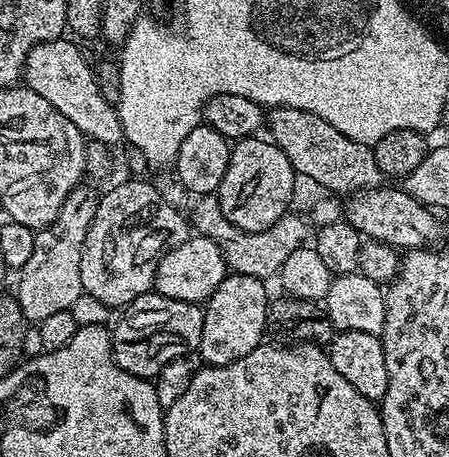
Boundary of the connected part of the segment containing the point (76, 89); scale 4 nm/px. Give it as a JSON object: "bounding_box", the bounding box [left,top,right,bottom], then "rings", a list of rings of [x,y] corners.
{"bounding_box":[22,37,124,148],"rings":[[[66,37],[55,38],[51,42],[42,42],[37,44],[30,52],[23,65],[22,81],[27,89],[37,92],[37,96],[41,96],[44,100],[49,100],[49,104],[53,104],[53,108],[57,108],[57,112],[61,112],[61,116],[65,116],[65,120],[69,120],[83,133],[84,139],[103,142],[110,148],[117,147],[118,142],[124,141],[123,128],[119,119],[119,111],[109,100],[105,100],[105,96],[101,96],[101,88],[95,79],[95,72],[92,63],[87,63],[87,58],[74,46],[74,41],[67,42]]]}

